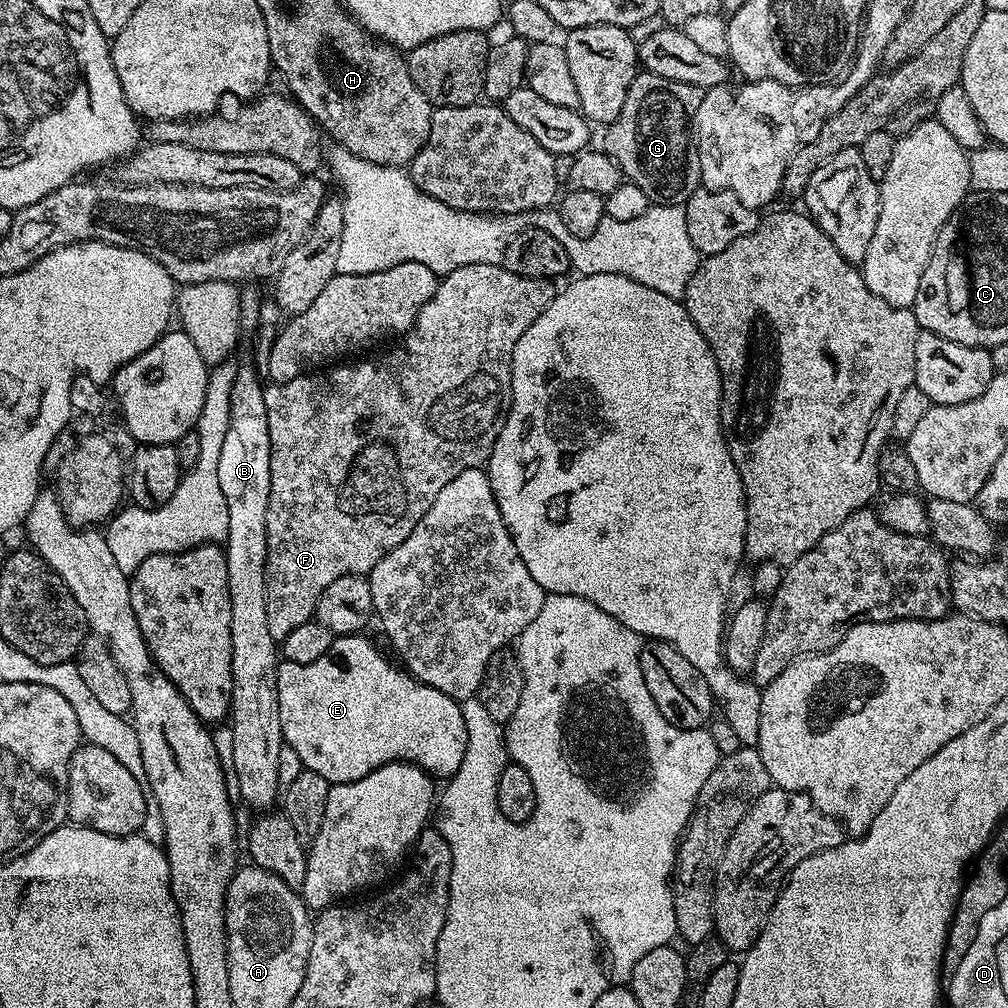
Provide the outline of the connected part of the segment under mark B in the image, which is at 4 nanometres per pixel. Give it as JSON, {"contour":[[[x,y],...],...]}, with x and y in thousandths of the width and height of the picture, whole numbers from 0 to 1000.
{"contour":[[[246,365],[237,370],[232,379],[232,387],[228,387],[228,423],[224,427],[224,438],[220,438],[220,446],[216,453],[216,483],[220,486],[220,494],[224,494],[224,511],[228,522],[226,523],[226,533],[221,538],[222,553],[224,554],[224,569],[226,570],[226,584],[228,585],[228,637],[230,638],[230,701],[228,703],[228,715],[230,714],[230,762],[228,758],[228,766],[234,769],[234,778],[232,774],[232,782],[238,785],[238,790],[247,798],[250,802],[258,802],[254,804],[266,804],[271,801],[270,798],[275,797],[276,791],[279,789],[280,783],[276,776],[276,748],[283,742],[282,729],[280,728],[280,712],[278,711],[278,701],[276,700],[276,673],[274,672],[274,660],[276,658],[276,636],[272,633],[268,633],[268,624],[264,618],[264,554],[266,553],[266,543],[264,542],[264,506],[266,505],[266,499],[268,498],[268,425],[266,423],[266,416],[264,415],[264,401],[262,399],[262,387],[263,382],[258,381],[258,377],[254,374],[254,369],[250,365]]]}

